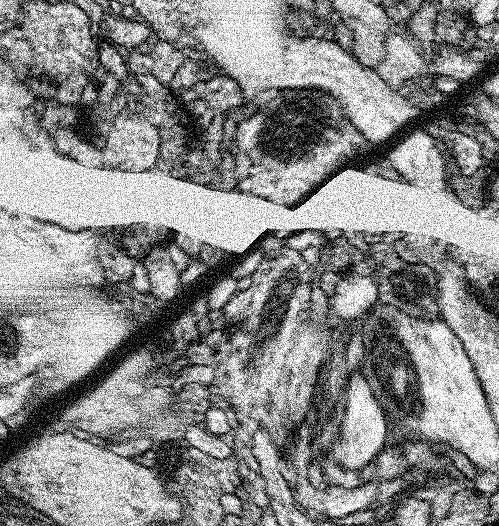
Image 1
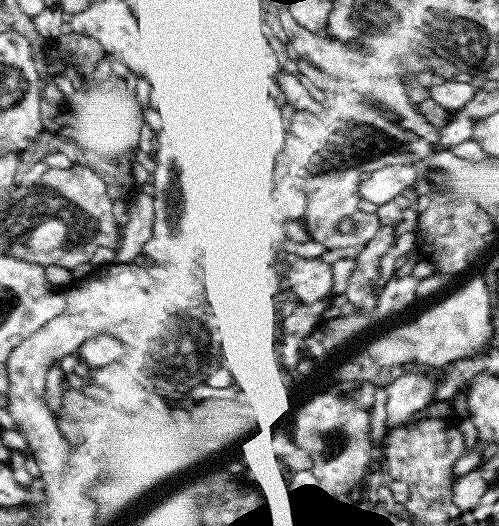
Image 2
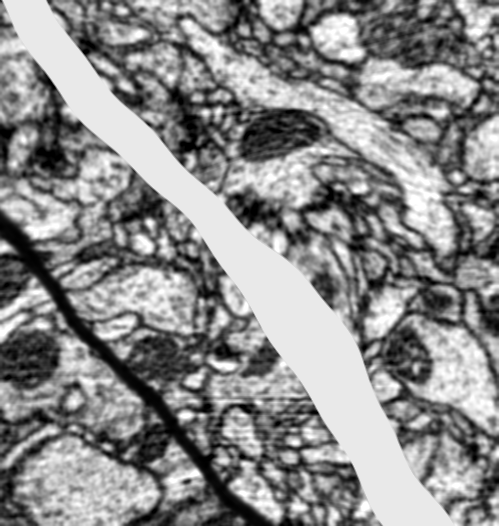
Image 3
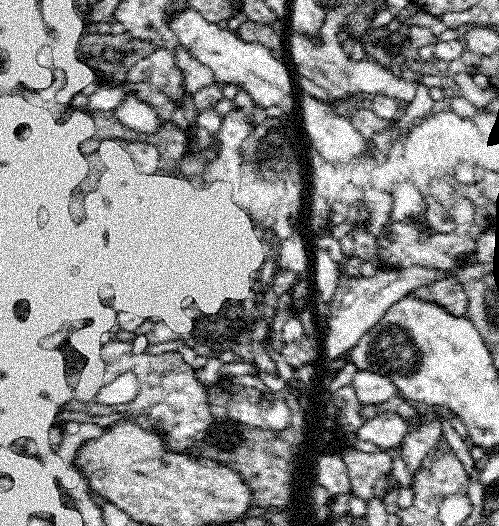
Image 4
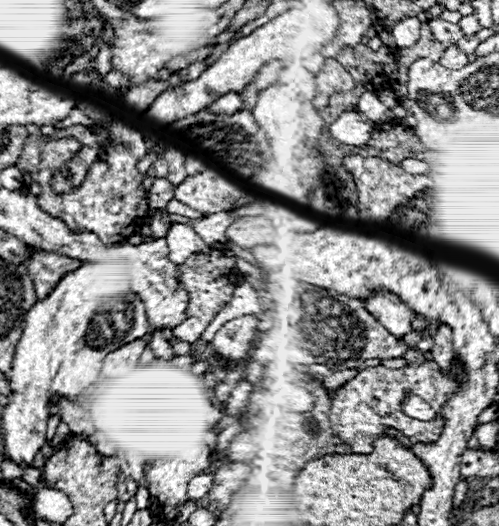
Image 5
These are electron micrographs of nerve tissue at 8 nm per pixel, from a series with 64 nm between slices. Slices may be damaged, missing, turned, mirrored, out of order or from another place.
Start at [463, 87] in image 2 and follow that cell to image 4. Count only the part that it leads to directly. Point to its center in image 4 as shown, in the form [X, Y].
[384, 107]

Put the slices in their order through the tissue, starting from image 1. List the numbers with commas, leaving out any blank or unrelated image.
1, 3, 4, 5, 2

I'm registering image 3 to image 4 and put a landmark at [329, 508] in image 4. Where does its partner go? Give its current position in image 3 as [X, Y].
[288, 524]

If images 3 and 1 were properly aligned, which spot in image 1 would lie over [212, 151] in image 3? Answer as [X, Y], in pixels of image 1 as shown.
[217, 154]

